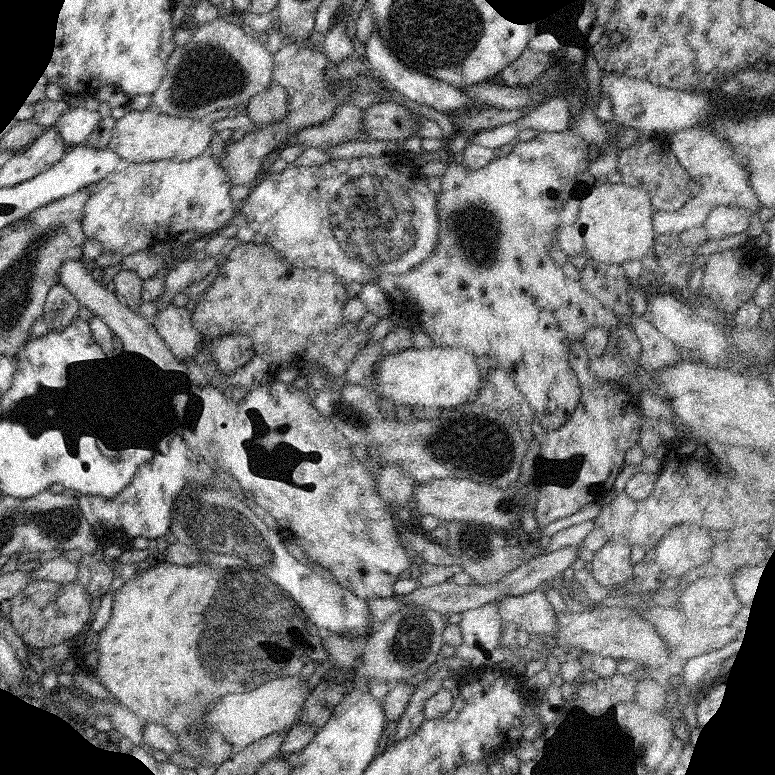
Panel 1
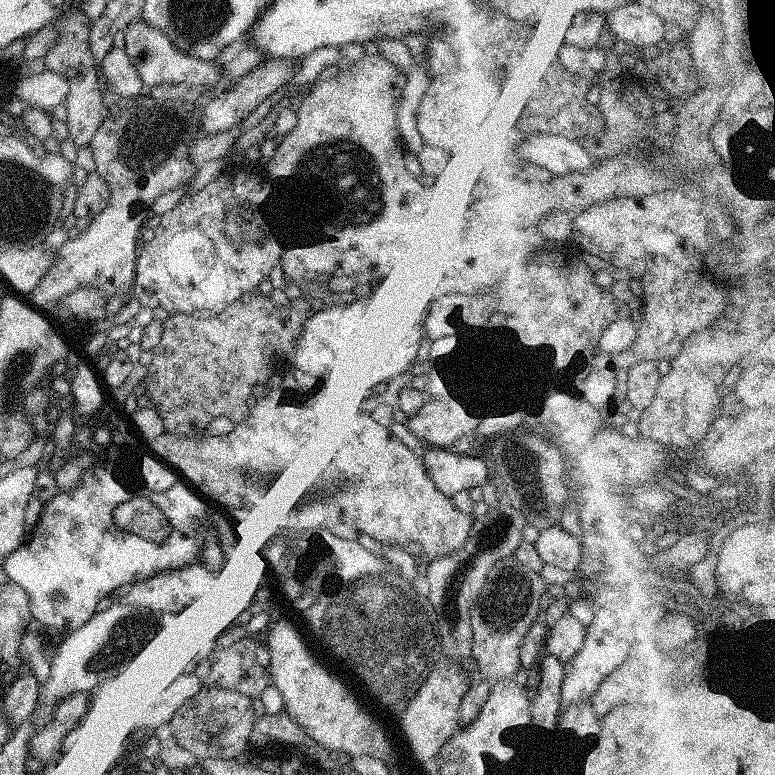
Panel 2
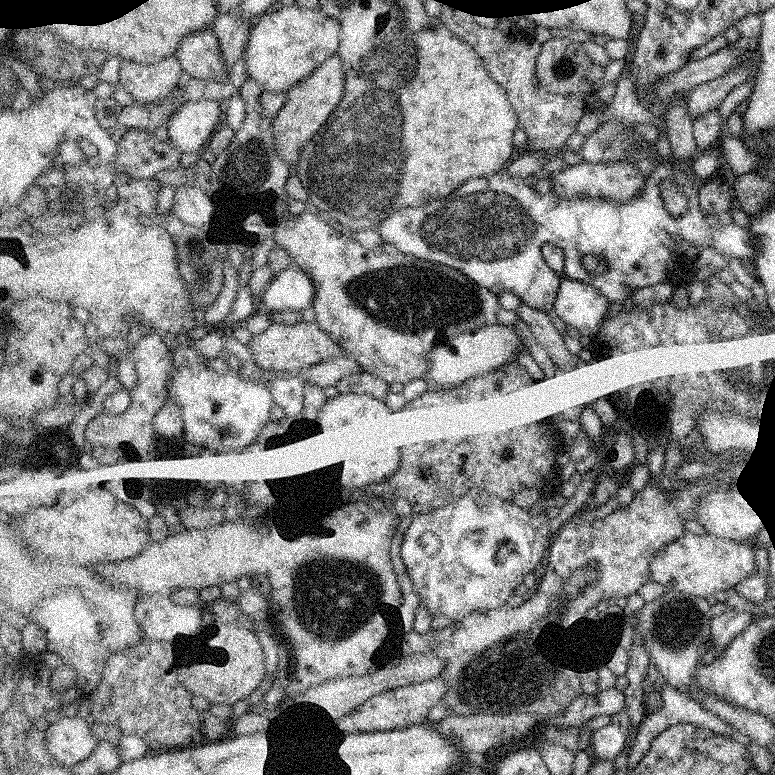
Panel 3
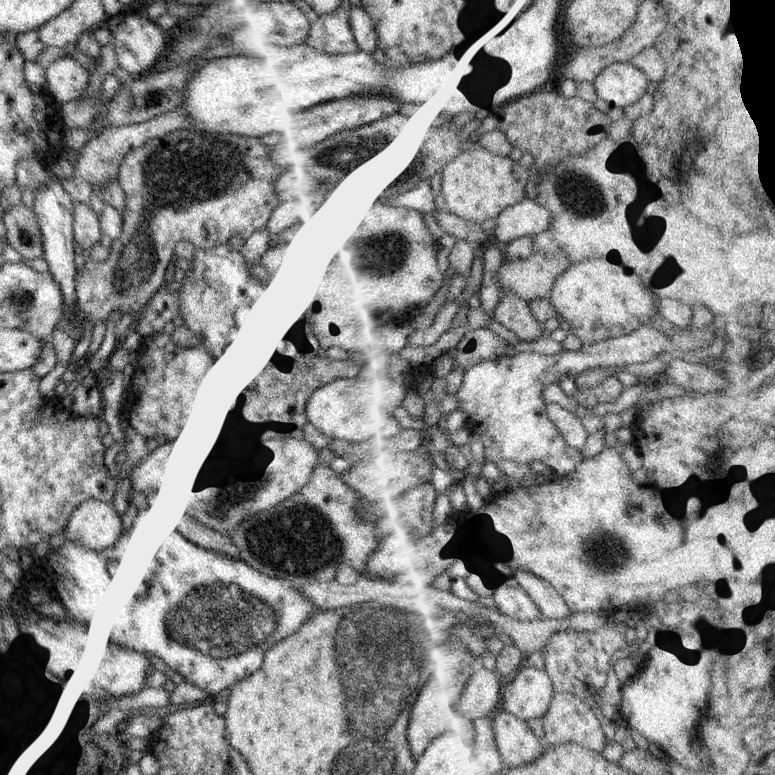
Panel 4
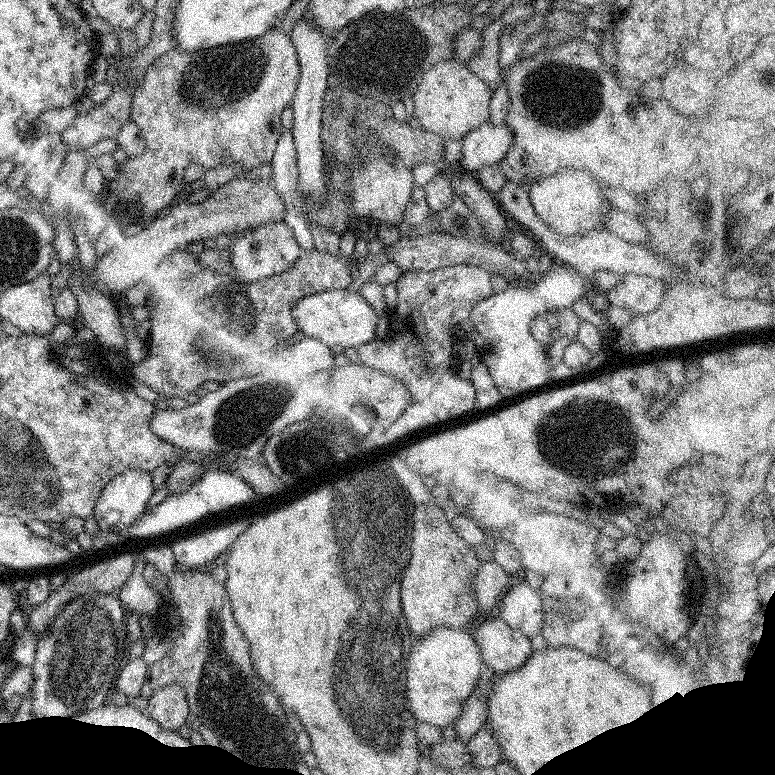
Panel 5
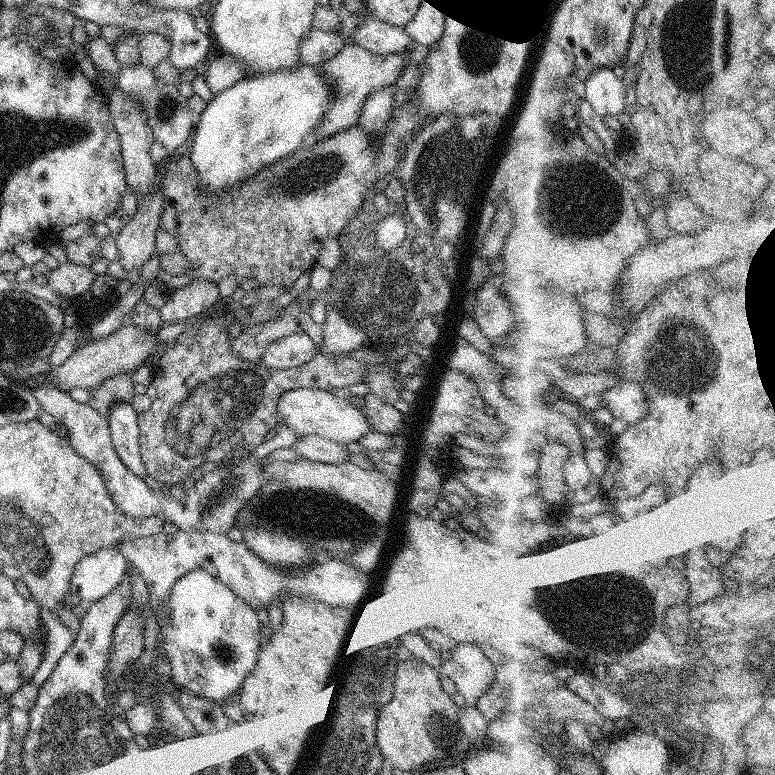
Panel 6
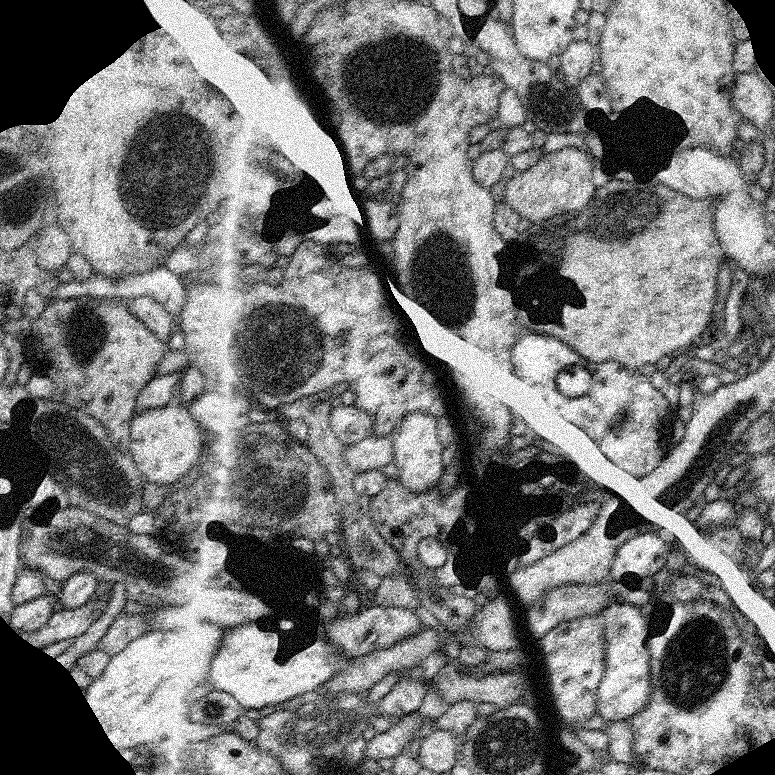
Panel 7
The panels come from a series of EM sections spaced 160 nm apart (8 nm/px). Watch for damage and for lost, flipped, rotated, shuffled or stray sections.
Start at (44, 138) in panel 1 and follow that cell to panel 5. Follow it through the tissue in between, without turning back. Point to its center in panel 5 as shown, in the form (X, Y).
(30, 308)

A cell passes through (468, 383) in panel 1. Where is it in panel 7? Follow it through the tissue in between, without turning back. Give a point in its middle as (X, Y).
(418, 454)

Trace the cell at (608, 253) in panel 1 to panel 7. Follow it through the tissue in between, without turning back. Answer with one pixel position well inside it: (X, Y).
(165, 443)

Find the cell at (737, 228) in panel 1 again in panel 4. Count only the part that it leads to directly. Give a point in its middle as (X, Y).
(583, 64)

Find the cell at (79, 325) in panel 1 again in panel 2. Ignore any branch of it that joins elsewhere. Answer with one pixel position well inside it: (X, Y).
(73, 558)

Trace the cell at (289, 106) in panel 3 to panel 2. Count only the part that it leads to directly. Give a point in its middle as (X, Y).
(429, 721)

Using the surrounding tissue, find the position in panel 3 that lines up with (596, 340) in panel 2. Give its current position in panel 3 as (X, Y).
(128, 407)

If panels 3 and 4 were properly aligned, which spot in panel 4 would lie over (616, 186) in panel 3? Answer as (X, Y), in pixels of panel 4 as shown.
(112, 675)

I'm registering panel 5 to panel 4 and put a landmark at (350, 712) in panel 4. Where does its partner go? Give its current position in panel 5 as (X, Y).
(340, 588)

